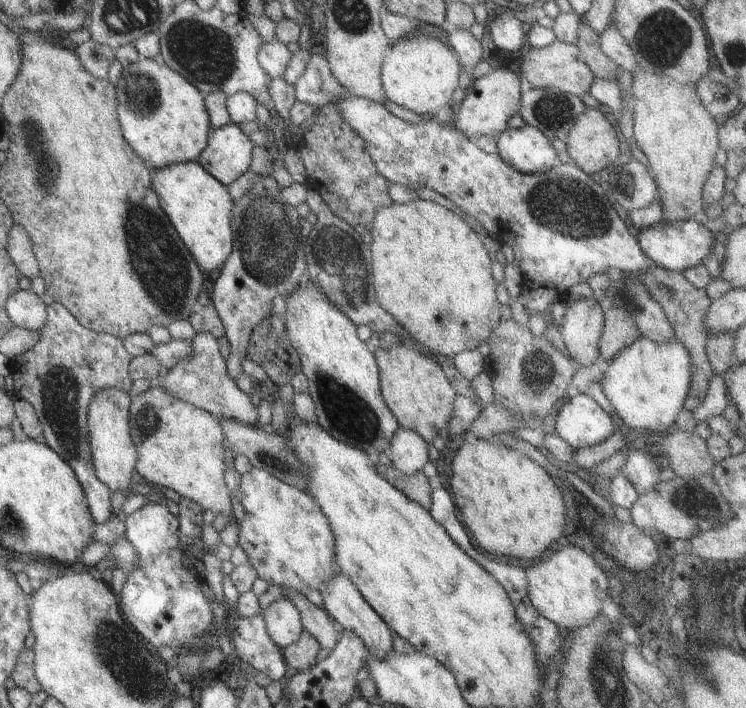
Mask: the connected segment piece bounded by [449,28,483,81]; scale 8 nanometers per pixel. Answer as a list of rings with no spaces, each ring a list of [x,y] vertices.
[[[470,29],[453,30],[449,32],[449,42],[452,50],[457,54],[464,72],[470,76],[472,81],[476,79],[476,64],[482,61],[482,46]]]

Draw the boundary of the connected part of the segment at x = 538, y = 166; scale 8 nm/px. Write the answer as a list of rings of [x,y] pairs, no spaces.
[[[530,125],[518,129],[504,129],[496,138],[497,153],[499,157],[514,170],[524,174],[540,174],[552,168],[558,162],[558,151],[552,147],[552,140],[541,130]]]

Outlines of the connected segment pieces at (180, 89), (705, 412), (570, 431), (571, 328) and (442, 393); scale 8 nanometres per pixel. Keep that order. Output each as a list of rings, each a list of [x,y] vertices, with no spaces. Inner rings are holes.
[[[152,58],[125,65],[115,89],[122,136],[149,169],[197,160],[206,148],[212,130],[204,104],[206,93],[192,86],[180,72],[174,72],[159,59]]]
[[[713,372],[710,382],[708,382],[708,390],[704,394],[702,402],[692,411],[694,420],[698,422],[710,420],[718,414],[723,414],[729,398],[727,396],[727,388],[723,379],[723,375]]]
[[[580,394],[561,406],[555,429],[556,435],[578,450],[600,444],[612,436],[614,422],[592,397]]]
[[[594,298],[566,301],[566,305],[559,333],[570,358],[577,367],[598,362],[598,343],[604,328],[605,311]]]
[[[400,342],[388,348],[379,345],[374,356],[380,370],[380,390],[384,402],[396,416],[399,426],[417,432],[428,444],[438,436],[445,437],[457,394],[440,365]]]

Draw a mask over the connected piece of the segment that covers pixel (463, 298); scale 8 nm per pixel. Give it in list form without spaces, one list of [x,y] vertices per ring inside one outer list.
[[[416,199],[406,202],[406,204],[394,203],[384,208],[378,208],[372,220],[372,244],[369,246],[372,260],[372,280],[375,295],[378,304],[386,311],[396,322],[398,322],[407,333],[415,338],[419,344],[432,350],[442,356],[453,358],[456,353],[470,351],[480,346],[482,342],[492,334],[492,330],[496,328],[496,324],[500,320],[501,303],[496,298],[497,282],[492,278],[492,261],[490,259],[490,251],[486,249],[481,236],[474,231],[460,216],[452,210],[440,205],[434,201]]]

